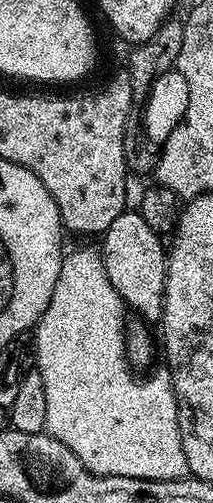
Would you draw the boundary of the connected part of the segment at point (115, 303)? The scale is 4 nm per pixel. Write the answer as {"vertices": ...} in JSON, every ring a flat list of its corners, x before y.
{"vertices":[[95,247,77,248,74,252,66,251,59,266,59,279,55,282,55,290,51,294,51,302,41,315,41,321,35,326,37,332,37,352,35,348,35,368,43,378,43,390,47,390,47,432,55,437,67,450,74,452,83,466,96,476,126,476,127,478,147,478,148,480,177,480,187,472,187,458,183,454,181,431,177,421,177,396,173,393,173,377,168,371,157,372,150,380,137,380,138,373,131,367,131,361,125,355,125,316,123,301,116,292,111,279,108,278,107,266,104,265,102,253]]}

